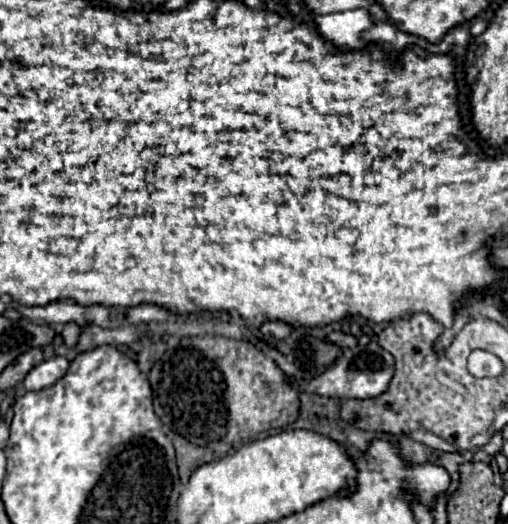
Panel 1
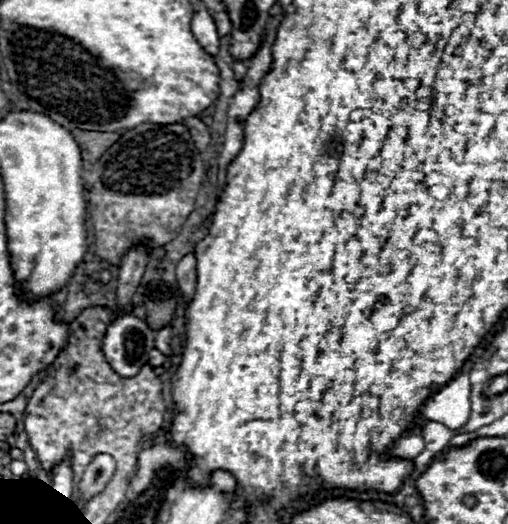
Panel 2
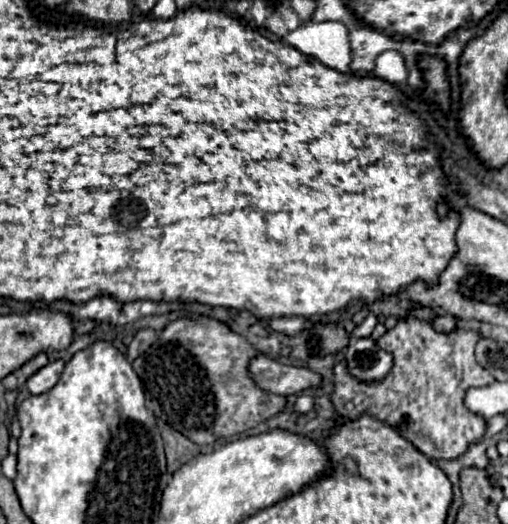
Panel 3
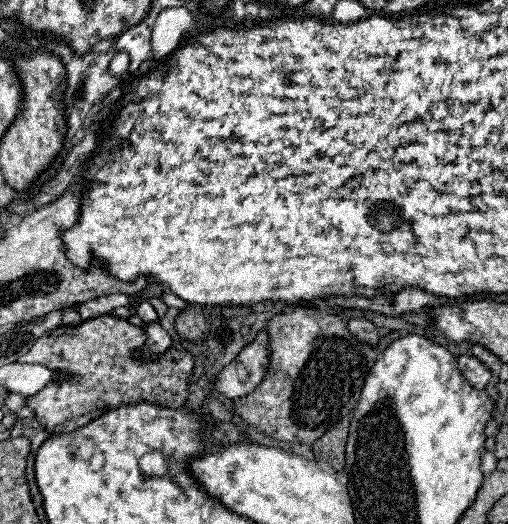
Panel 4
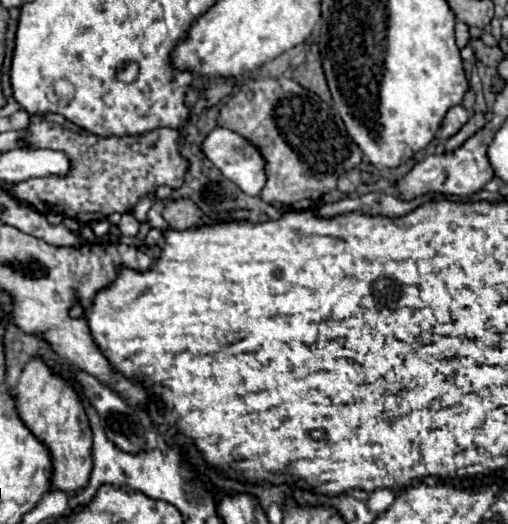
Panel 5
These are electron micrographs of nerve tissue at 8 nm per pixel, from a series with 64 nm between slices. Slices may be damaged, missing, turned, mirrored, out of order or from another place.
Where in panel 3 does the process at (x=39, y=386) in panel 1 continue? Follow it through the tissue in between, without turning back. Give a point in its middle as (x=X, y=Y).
(x=44, y=380)

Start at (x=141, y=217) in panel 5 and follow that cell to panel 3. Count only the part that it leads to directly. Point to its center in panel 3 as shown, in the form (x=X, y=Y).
(x=364, y=360)

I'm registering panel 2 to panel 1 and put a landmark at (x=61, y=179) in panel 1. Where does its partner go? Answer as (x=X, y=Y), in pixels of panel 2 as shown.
(x=389, y=94)

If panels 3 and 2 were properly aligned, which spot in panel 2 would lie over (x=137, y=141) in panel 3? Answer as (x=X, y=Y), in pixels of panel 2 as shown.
(x=401, y=175)

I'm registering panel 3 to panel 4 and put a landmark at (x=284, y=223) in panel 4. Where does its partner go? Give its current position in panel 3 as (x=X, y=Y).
(x=236, y=223)

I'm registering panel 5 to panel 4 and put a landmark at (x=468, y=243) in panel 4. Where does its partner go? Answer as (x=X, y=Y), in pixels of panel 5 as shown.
(x=461, y=256)

